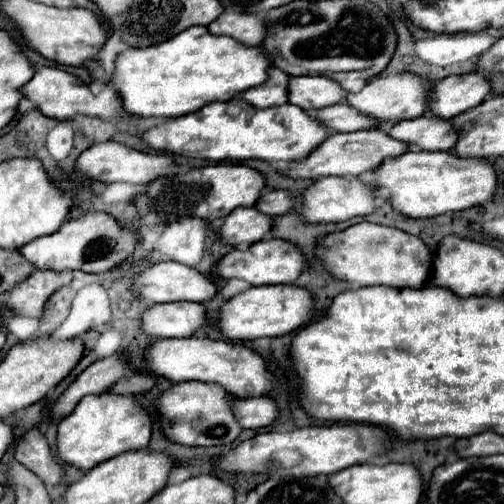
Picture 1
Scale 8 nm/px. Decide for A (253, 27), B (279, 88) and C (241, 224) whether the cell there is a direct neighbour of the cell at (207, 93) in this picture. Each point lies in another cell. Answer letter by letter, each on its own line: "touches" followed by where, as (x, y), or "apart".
A: touches (232, 38)
B: touches (257, 85)
C: apart

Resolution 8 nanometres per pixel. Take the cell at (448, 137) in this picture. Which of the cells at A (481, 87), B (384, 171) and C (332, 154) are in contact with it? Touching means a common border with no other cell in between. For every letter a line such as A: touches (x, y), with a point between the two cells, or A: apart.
A: touches (439, 116)
B: touches (431, 150)
C: touches (397, 139)

